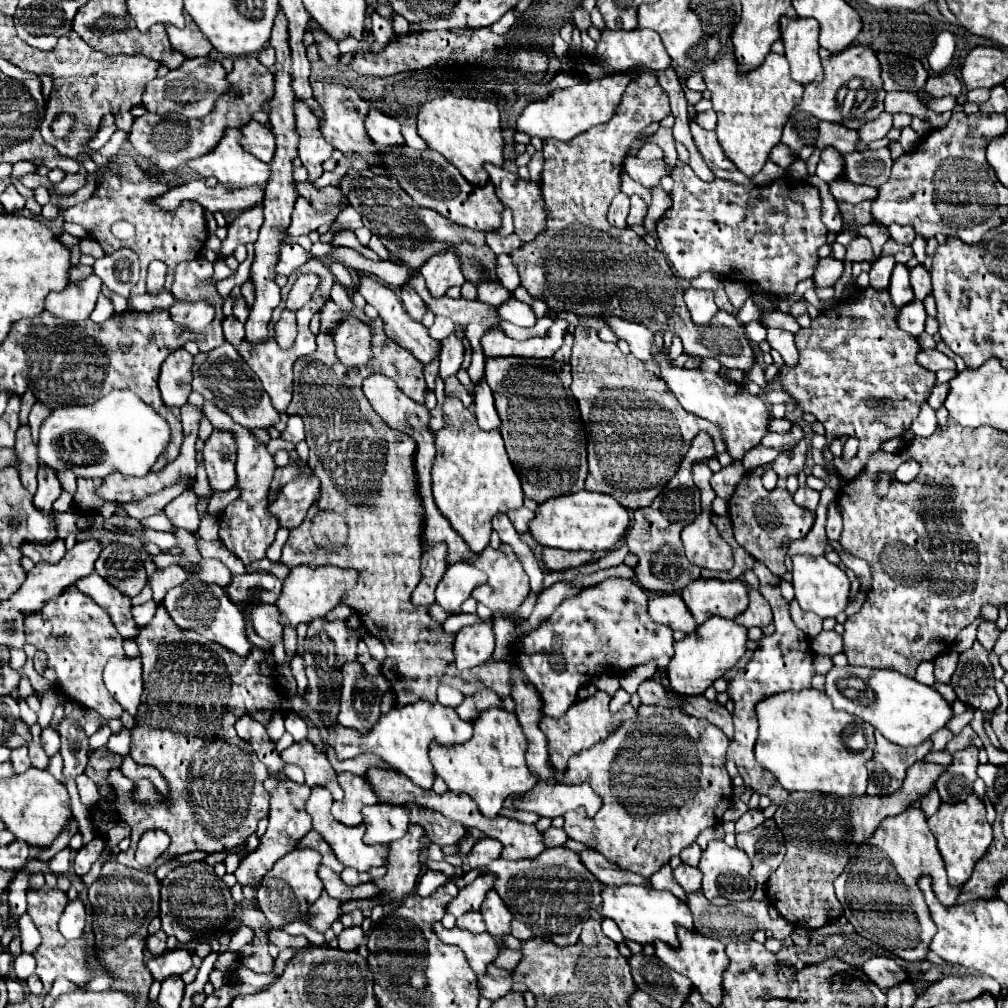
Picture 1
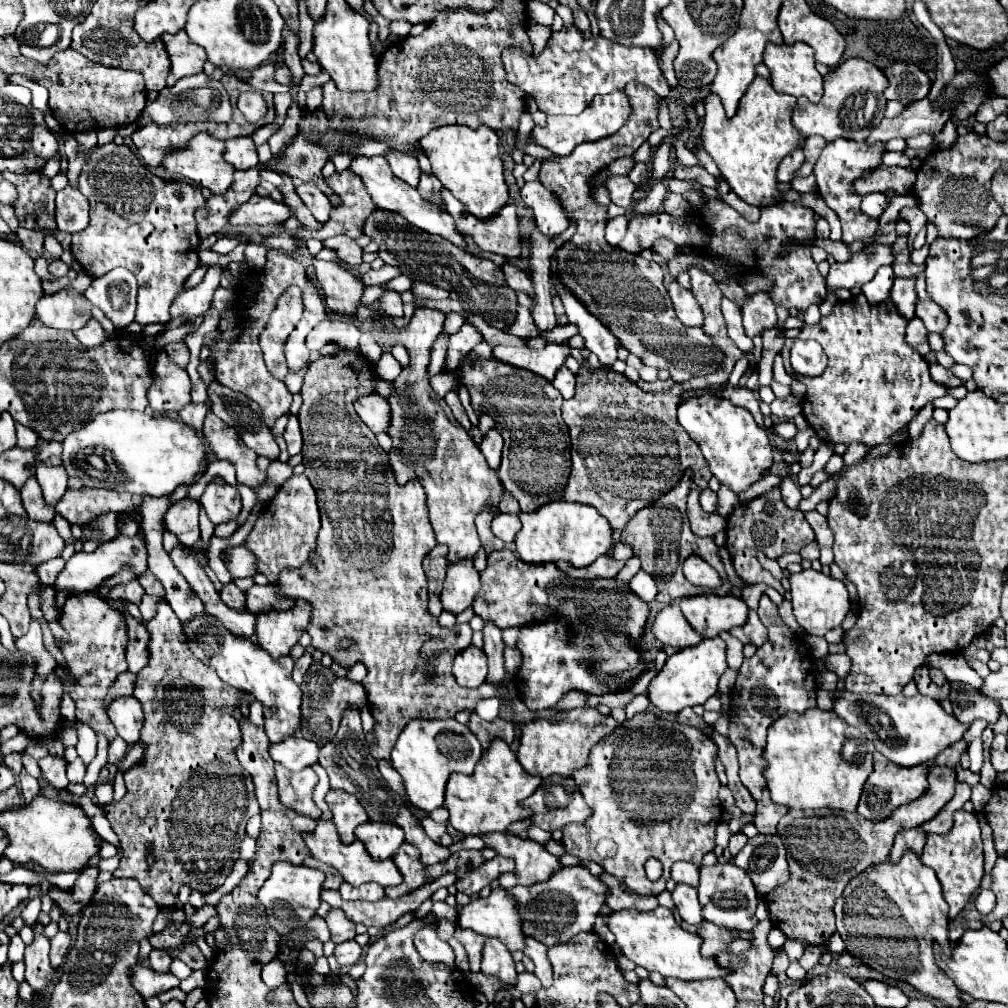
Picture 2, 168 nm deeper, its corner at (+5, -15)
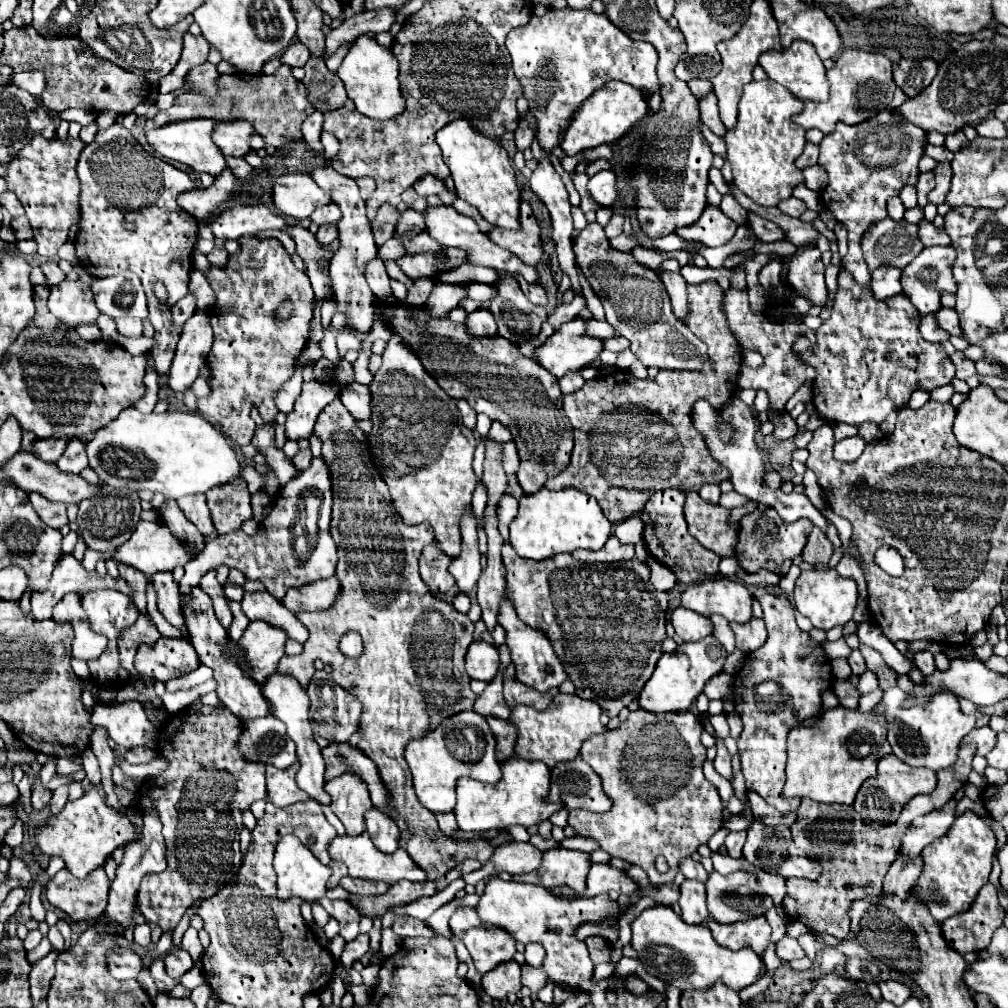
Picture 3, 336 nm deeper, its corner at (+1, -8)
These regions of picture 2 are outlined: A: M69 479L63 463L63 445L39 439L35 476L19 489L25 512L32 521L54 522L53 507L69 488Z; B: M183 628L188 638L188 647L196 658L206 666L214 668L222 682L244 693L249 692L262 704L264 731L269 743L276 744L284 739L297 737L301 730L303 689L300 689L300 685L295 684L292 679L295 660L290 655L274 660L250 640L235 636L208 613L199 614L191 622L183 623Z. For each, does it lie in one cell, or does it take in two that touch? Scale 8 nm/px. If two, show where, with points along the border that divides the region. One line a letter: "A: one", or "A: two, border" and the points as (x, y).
A: two, border (35, 476), (43, 499), (52, 507)
B: one

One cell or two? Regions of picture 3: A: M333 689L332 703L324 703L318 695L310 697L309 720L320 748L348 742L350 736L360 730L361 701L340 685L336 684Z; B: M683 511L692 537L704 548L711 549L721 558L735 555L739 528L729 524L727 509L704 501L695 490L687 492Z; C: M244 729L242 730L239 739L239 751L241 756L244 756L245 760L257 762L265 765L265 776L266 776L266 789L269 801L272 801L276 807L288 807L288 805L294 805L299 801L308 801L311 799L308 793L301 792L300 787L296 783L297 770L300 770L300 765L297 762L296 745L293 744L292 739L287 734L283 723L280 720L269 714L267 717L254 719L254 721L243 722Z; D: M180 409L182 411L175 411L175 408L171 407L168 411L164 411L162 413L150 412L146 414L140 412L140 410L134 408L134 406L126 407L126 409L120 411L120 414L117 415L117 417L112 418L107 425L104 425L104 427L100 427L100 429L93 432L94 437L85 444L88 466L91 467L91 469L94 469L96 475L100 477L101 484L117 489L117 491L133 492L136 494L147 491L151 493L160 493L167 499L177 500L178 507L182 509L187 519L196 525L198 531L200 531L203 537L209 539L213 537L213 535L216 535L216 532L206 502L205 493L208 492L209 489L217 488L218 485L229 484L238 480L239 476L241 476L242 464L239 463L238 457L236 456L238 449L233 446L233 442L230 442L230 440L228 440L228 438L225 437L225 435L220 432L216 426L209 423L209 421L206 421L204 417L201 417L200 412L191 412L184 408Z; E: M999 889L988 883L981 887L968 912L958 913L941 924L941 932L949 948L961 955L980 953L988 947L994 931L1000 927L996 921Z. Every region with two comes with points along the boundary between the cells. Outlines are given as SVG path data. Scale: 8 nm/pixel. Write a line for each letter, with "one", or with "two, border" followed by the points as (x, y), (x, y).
A: one
B: one
C: two, border (297, 763), (294, 762), (284, 768), (278, 768), (272, 764), (265, 766)
D: two, border (204, 494), (192, 493), (181, 496), (177, 500)
E: one

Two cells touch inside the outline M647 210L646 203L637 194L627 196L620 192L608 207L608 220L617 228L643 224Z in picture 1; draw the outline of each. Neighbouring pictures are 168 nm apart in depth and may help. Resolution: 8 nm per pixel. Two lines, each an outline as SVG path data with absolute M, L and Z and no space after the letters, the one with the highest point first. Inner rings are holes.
M618 193L618 195L610 203L608 207L608 220L611 225L617 228L625 228L627 216L630 211L630 196L625 193Z
M637 194L630 195L630 211L626 219L628 226L643 224L647 210L648 207L641 197L637 196Z

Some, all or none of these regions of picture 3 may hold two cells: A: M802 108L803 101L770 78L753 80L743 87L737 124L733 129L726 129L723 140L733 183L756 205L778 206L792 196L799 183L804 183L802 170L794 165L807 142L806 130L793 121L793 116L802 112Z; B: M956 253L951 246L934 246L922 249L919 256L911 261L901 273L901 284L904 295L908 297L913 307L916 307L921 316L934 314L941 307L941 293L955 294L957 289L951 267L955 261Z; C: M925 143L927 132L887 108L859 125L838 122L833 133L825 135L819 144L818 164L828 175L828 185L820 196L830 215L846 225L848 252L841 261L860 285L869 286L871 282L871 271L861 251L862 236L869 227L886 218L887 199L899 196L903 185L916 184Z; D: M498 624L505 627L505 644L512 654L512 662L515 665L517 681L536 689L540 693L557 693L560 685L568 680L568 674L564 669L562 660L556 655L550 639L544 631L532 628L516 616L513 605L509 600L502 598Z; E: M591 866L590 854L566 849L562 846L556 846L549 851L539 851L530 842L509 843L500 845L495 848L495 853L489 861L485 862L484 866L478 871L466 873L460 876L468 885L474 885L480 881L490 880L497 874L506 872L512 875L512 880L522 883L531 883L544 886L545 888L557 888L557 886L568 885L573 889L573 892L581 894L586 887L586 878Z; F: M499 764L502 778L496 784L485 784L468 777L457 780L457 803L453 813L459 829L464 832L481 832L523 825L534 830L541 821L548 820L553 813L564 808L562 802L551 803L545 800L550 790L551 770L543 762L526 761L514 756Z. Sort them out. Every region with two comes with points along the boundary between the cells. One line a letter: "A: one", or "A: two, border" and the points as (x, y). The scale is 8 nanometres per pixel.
A: one
B: one
C: one
D: one
E: two, border (543, 852), (537, 868), (529, 872), (516, 873), (513, 876)
F: one

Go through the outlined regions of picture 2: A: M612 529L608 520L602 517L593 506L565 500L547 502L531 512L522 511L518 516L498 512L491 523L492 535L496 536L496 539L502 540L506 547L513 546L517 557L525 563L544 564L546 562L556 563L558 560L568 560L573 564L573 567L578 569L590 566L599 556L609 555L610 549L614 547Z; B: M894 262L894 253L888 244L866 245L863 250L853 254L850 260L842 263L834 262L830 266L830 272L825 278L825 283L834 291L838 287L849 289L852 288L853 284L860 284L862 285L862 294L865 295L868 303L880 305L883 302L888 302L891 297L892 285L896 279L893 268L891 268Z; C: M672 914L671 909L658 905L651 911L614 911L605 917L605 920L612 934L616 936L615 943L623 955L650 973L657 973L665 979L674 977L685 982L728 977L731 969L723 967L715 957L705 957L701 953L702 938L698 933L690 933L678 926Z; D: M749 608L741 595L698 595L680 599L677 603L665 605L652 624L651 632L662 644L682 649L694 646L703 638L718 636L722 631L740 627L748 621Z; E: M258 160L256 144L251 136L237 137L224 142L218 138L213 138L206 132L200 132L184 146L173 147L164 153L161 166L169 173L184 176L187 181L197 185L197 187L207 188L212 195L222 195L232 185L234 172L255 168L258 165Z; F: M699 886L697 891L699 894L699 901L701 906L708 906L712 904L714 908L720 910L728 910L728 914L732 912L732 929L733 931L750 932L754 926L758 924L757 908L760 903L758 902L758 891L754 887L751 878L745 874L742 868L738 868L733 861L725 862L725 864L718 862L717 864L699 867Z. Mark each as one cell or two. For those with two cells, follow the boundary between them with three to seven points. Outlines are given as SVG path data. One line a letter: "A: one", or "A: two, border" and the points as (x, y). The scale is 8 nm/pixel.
A: two, border (518, 516), (520, 526), (514, 536), (513, 546)
B: two, border (890, 267), (887, 265), (881, 266), (862, 285)
C: one
D: two, border (678, 602), (683, 617), (703, 637)
E: two, border (225, 142), (222, 156), (236, 171)
F: one

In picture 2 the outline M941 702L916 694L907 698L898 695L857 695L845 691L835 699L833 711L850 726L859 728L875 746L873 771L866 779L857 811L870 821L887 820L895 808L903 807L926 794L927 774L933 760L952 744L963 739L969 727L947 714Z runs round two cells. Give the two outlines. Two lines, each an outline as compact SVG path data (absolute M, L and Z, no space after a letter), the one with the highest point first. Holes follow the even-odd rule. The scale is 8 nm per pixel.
M845 691L835 699L833 711L850 726L859 728L872 741L875 751L881 752L894 764L902 767L916 767L922 764L932 766L933 760L952 744L963 739L969 727L947 714L941 702L916 694L907 698L903 693L898 695L857 695Z
M875 751L873 755L873 771L866 779L862 794L860 796L857 811L860 816L870 821L887 820L895 808L903 807L913 800L920 799L926 794L929 783L929 764L922 764L916 767L902 767L894 762L890 762L881 752Z

